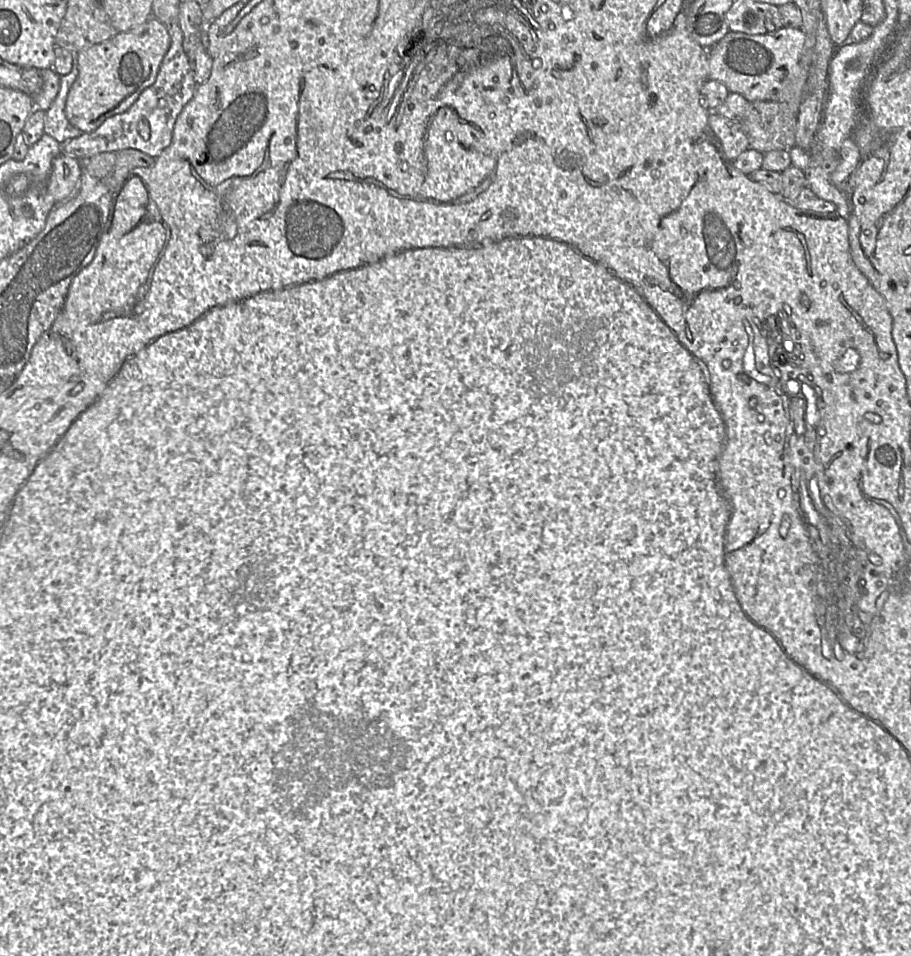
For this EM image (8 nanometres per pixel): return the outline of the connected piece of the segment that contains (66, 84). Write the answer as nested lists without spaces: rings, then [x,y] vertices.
[[[73,53],[73,67],[69,74],[60,76],[59,91],[51,106],[45,112],[44,134],[51,136],[59,144],[77,138],[83,133],[73,127],[65,116],[65,104],[71,86],[78,76],[78,61]]]

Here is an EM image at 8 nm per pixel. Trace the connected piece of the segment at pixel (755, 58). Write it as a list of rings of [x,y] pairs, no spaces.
[[[782,27],[766,34],[728,31],[707,49],[709,79],[722,82],[729,92],[742,95],[747,101],[769,101],[791,80],[806,41],[801,28]]]

